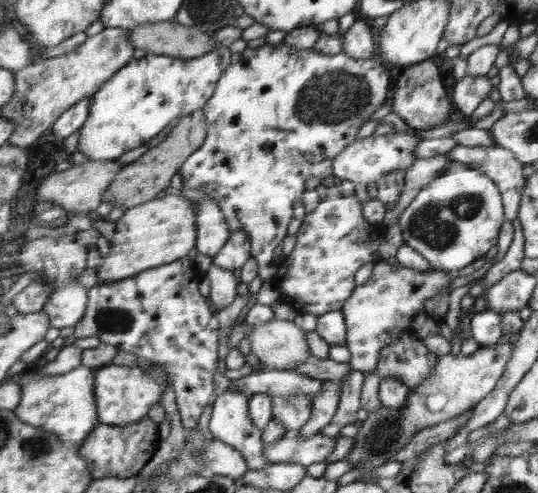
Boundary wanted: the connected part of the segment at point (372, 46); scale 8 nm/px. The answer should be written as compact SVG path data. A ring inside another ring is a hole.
M358 18L347 32L342 33L344 38L342 52L351 58L373 59L376 54L376 40L372 30L373 27L368 20Z

